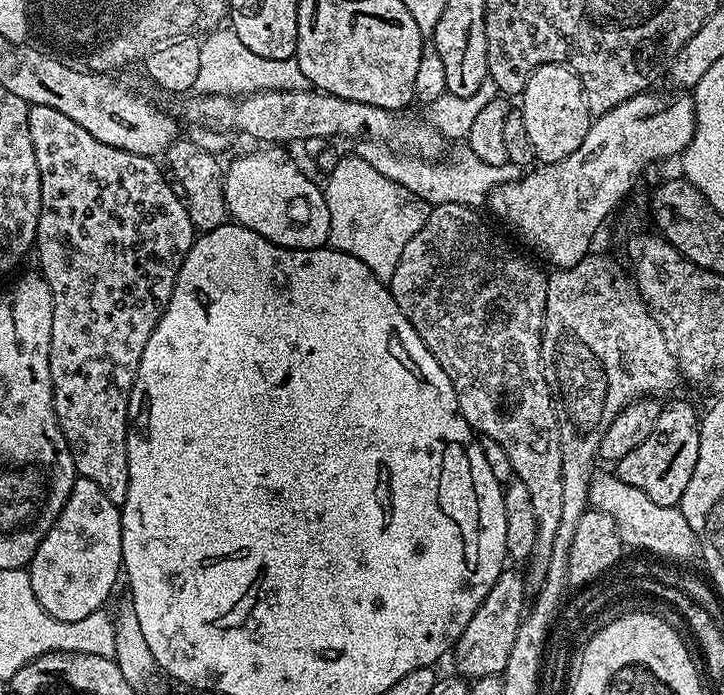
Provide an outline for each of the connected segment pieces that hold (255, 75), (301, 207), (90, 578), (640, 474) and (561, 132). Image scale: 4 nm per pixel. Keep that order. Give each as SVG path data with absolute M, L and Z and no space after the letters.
M222 26L210 32L200 43L201 63L193 91L200 96L241 97L256 92L307 92L309 79L302 73L295 57L290 59L263 58L243 45L235 31Z
M260 146L257 152L248 152L245 156L240 156L232 165L227 165L224 174L224 193L226 194L226 206L228 207L228 215L237 224L241 224L244 228L254 230L254 234L258 234L262 238L266 238L272 244L277 244L283 248L323 248L328 244L328 235L330 234L330 210L326 206L326 198L324 197L323 187L318 183L315 184L290 157L287 156L285 149L280 146Z
M84 477L76 478L62 514L55 520L46 538L36 547L34 558L26 569L39 605L56 621L78 622L79 619L103 609L103 603L111 594L122 572L120 514L119 505L112 503L94 482Z
M672 398L661 407L658 423L654 430L626 458L615 461L614 472L622 482L642 490L646 498L658 502L658 506L679 505L682 494L686 494L686 486L690 482L690 474L694 474L694 465L698 462L698 442L700 441L700 417L692 404L684 400Z
M543 64L534 70L526 82L520 102L518 111L526 122L533 157L540 164L562 162L582 146L582 138L586 138L594 117L588 110L582 82L566 65Z

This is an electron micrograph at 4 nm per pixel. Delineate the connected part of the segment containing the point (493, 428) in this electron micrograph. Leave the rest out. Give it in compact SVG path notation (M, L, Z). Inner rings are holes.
M461 204L435 205L422 230L406 242L390 287L398 310L406 314L422 342L426 342L430 354L434 354L438 366L446 370L446 378L450 378L454 386L460 413L468 425L480 436L494 438L494 442L506 450L515 479L521 480L530 493L538 521L538 538L534 542L533 558L526 564L526 584L529 589L538 590L544 585L548 559L554 550L554 536L562 523L560 431L540 357L548 276L539 263L531 264L502 237L495 236L480 215L477 209Z

